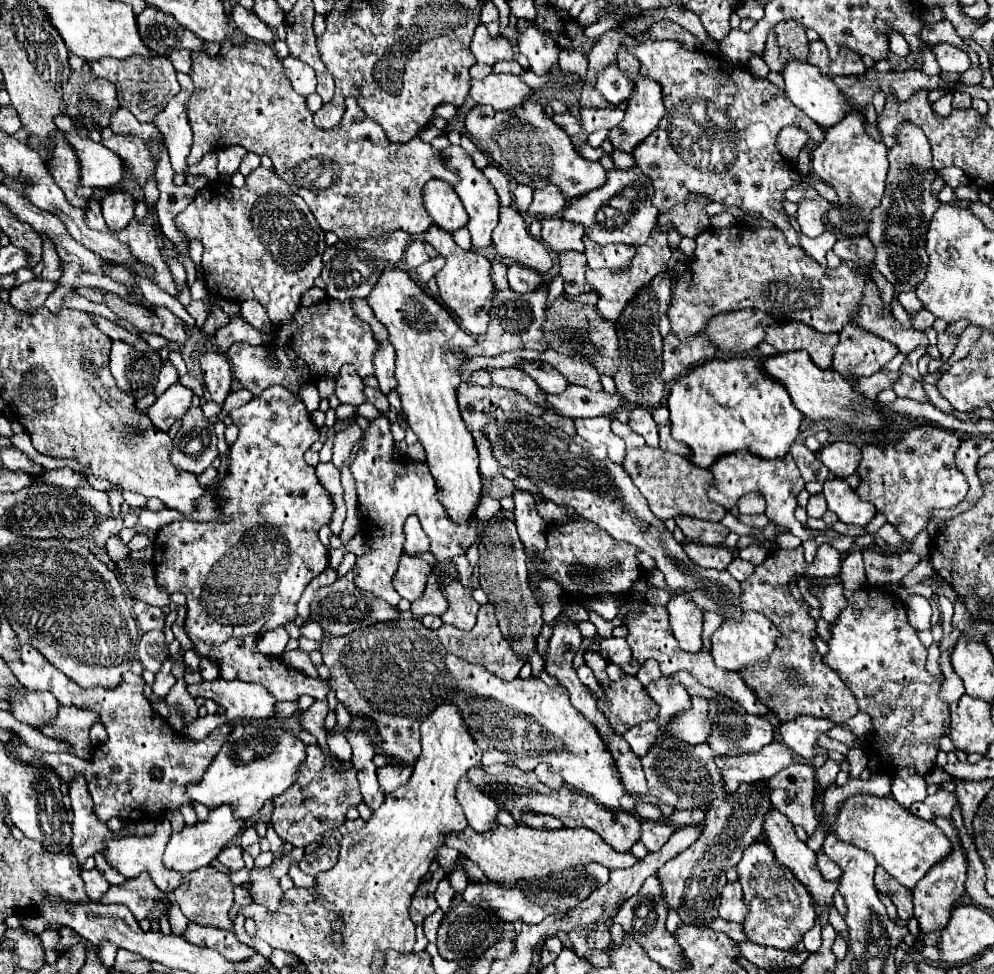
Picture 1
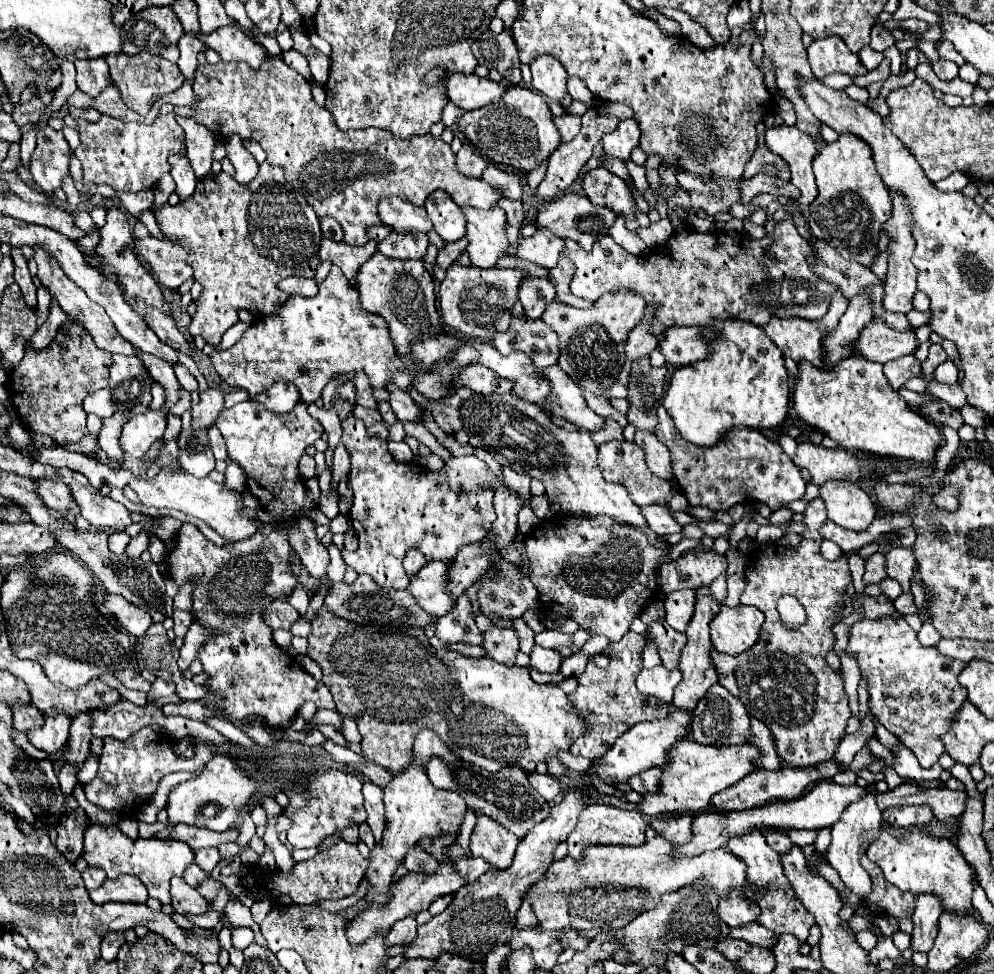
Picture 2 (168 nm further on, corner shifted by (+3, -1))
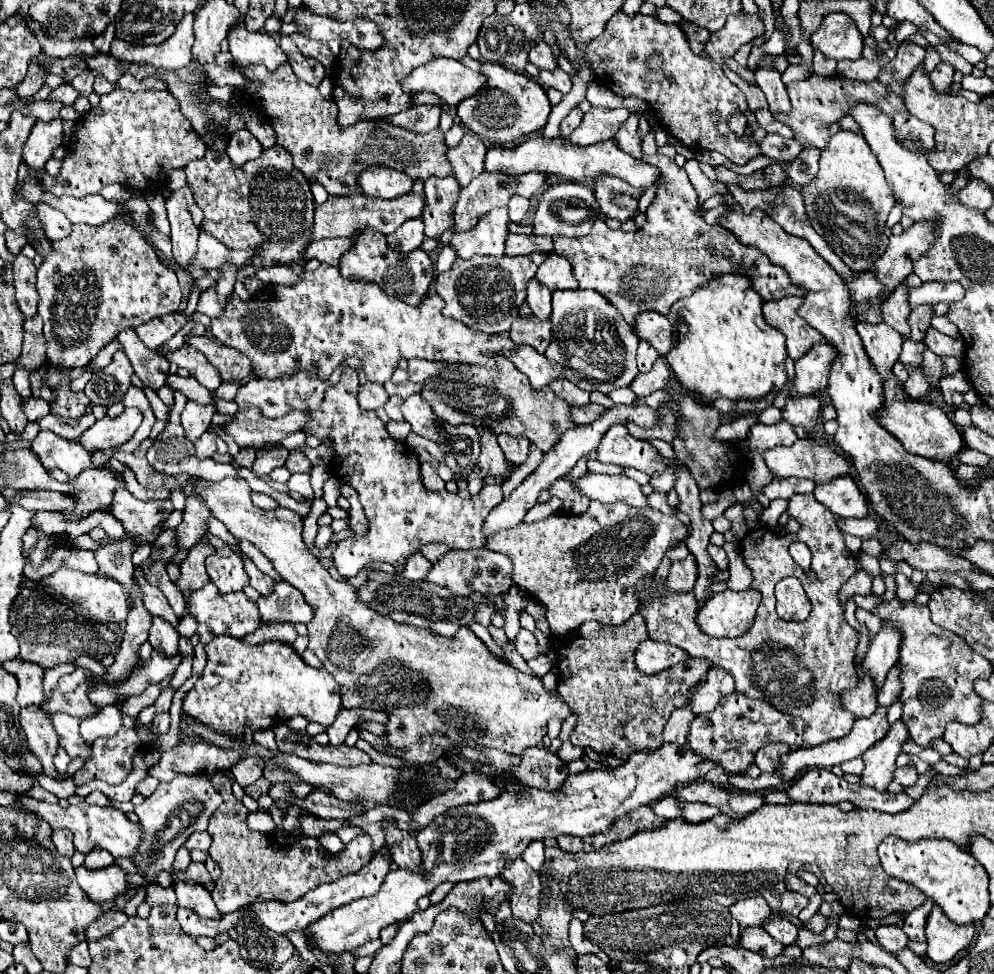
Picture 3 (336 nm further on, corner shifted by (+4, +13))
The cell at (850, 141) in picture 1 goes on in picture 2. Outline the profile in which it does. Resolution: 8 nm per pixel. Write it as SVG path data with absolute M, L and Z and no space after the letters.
M841 134L833 144L825 144L813 160L817 178L817 198L805 208L805 220L817 240L831 244L845 260L855 260L867 268L877 256L881 226L891 218L891 196L873 168L871 148L853 134Z

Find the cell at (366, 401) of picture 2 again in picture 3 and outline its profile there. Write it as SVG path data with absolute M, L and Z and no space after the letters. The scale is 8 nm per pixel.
M366 382L358 390L358 402L360 402L360 406L364 410L376 410L376 408L384 406L386 400L388 400L388 394L386 394L386 390L384 390L382 384Z

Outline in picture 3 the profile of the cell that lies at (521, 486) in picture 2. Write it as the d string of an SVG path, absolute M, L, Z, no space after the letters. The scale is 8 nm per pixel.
M498 436L498 444L502 448L502 452L506 454L506 458L516 464L522 466L528 458L530 452L530 442L526 438L510 438L510 436Z

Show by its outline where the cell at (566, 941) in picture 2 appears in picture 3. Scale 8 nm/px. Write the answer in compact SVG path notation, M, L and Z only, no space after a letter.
M516 858L508 862L508 866L504 866L500 876L512 884L510 894L512 914L528 924L536 924L540 910L540 890L542 890L538 874L530 866L526 866L522 858Z

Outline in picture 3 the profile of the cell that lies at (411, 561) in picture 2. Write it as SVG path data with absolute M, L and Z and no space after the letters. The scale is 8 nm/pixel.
M416 552L416 554L408 556L408 562L406 562L406 568L404 568L402 576L406 580L414 580L414 582L416 580L424 580L430 568L432 568L432 564L420 552Z

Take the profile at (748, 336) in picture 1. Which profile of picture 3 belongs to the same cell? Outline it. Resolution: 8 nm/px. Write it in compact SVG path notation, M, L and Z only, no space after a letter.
M640 312L634 328L640 338L646 338L658 350L660 356L666 356L676 342L674 328L664 314L660 316L656 312Z

